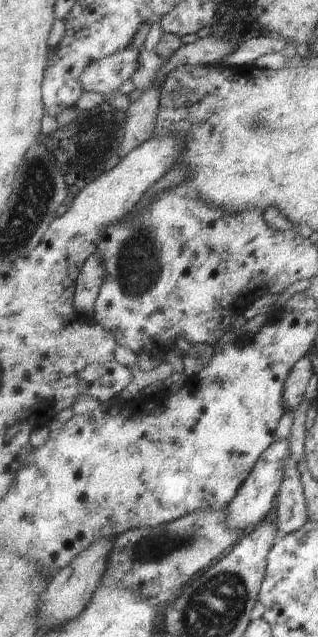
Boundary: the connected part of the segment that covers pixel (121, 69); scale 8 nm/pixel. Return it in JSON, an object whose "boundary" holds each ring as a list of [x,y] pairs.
{"boundary":[[[129,47],[102,60],[91,62],[80,79],[84,89],[103,95],[117,92],[139,69],[139,58],[140,53]]]}

